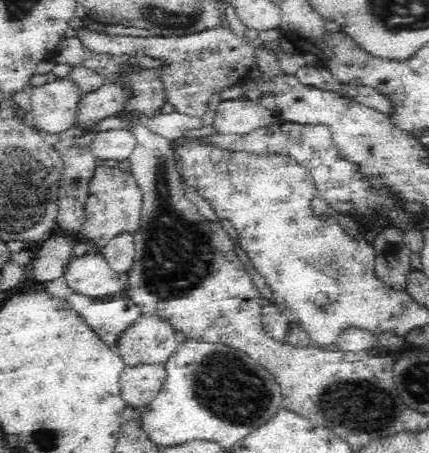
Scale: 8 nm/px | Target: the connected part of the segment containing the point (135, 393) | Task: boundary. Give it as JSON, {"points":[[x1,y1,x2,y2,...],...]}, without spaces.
{"points":[[164,364,125,367,118,384,126,405,142,410,159,393,165,376]]}

